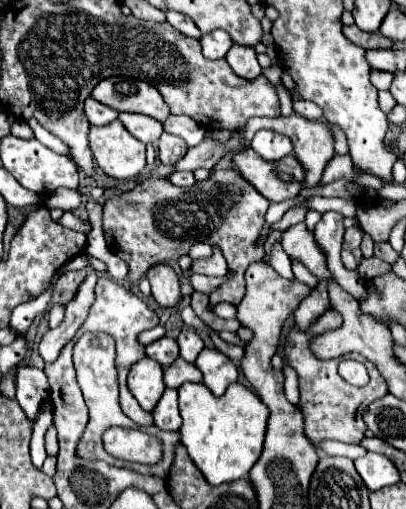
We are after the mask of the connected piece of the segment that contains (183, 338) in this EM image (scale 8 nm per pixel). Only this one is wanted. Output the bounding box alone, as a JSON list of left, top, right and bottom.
[176,329,204,363]

